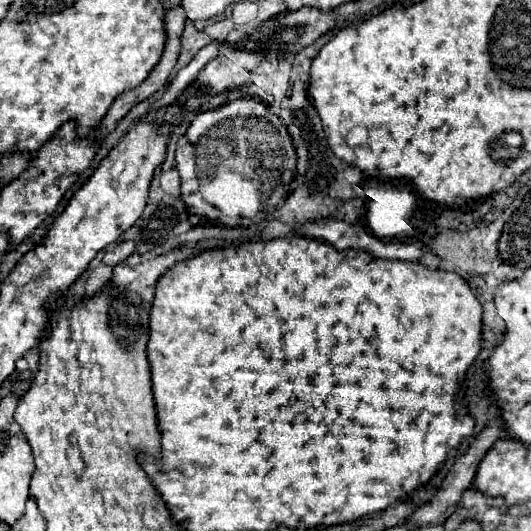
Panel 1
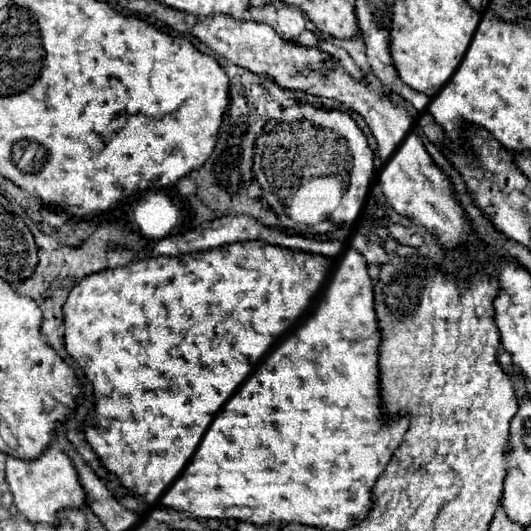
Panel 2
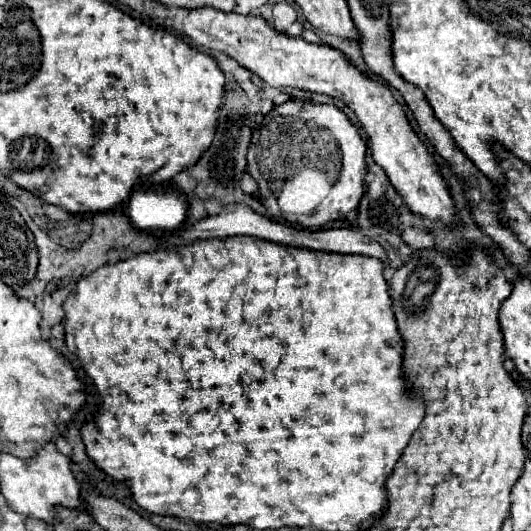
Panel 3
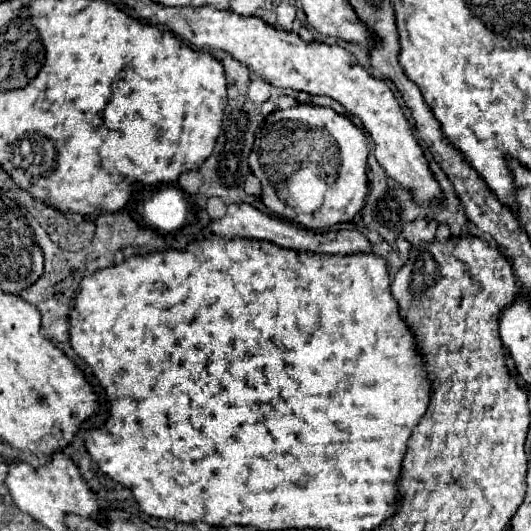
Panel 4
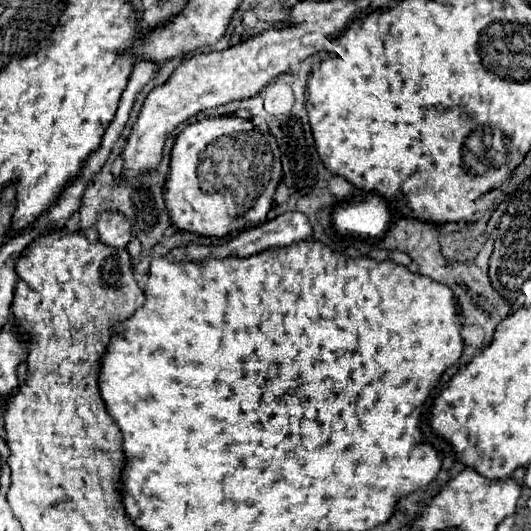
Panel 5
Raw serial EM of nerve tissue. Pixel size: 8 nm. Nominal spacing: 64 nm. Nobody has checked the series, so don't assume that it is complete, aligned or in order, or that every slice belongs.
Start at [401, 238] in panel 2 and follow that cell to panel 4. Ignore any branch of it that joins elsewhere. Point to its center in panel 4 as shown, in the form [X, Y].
[422, 230]

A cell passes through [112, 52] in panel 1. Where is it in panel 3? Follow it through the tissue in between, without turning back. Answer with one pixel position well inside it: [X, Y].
[472, 33]

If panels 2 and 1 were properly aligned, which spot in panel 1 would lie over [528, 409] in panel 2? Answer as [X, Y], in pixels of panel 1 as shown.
[2, 417]

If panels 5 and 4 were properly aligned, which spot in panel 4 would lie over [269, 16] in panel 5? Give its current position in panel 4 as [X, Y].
[267, 8]

